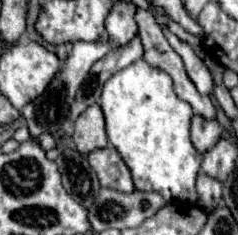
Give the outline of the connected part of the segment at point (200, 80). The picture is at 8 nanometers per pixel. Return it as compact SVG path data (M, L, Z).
M165 28L163 32L165 32L165 38L169 40L171 48L183 58L183 64L185 64L185 68L187 68L187 74L189 74L191 82L197 86L199 94L211 94L211 90L213 90L213 78L211 78L207 66L203 64L203 60L193 52L193 48L191 48L187 42L179 40L179 38L177 38L175 34L171 34L167 28Z

